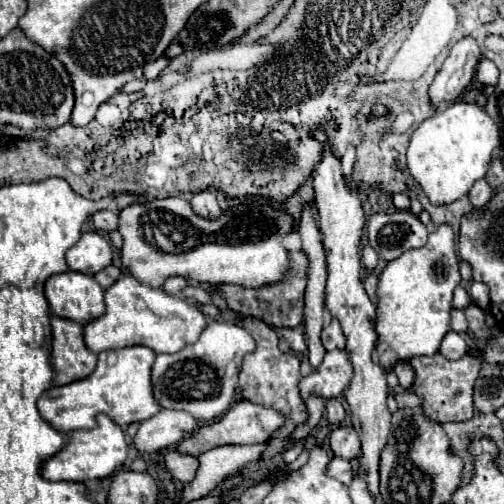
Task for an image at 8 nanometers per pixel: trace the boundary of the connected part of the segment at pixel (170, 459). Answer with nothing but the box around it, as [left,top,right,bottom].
[164,449,198,483]

